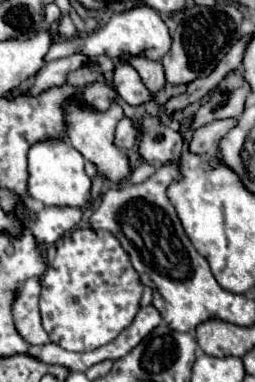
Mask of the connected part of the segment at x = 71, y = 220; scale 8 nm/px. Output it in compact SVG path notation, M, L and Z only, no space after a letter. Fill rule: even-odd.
M43 207L31 221L31 233L37 239L37 247L47 251L63 233L71 231L81 221L81 215L83 209L75 207Z

